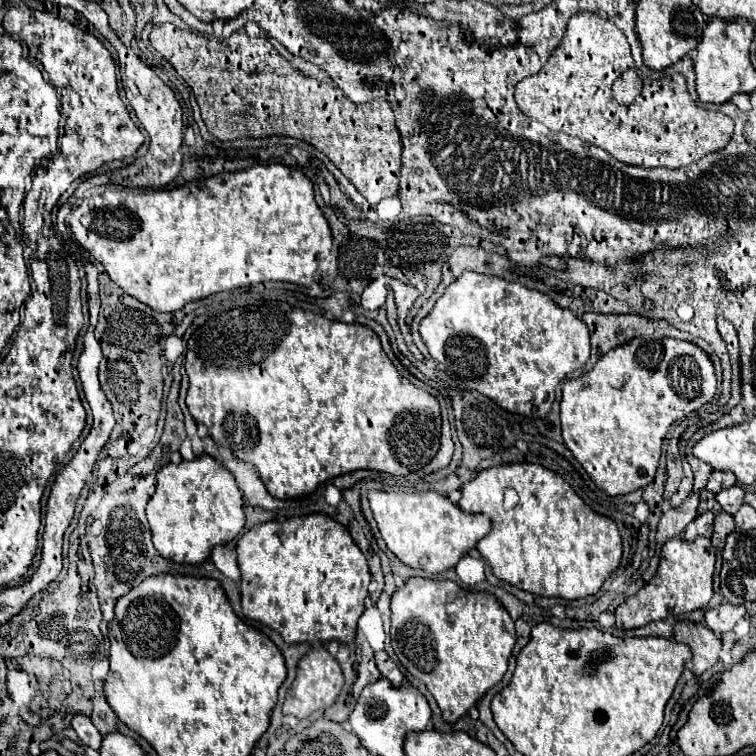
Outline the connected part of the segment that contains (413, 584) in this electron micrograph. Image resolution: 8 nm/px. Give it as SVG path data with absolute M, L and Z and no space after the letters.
M409 578L391 598L391 646L399 662L421 680L437 700L447 722L459 720L477 700L495 686L507 672L507 662L517 642L515 626L509 612L493 598L469 592L451 580Z

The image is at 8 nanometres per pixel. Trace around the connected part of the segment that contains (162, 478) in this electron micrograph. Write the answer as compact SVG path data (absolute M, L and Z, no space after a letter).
M211 456L167 464L157 472L157 488L147 504L147 522L157 552L175 564L201 564L219 544L231 542L243 528L243 498L235 476Z

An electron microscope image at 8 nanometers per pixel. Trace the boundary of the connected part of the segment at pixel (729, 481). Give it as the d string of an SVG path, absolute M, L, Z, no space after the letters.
M713 470L711 478L709 478L709 482L707 482L707 490L711 490L711 492L717 494L717 492L733 486L735 482L737 482L735 474L731 474L731 472L721 472L721 470Z

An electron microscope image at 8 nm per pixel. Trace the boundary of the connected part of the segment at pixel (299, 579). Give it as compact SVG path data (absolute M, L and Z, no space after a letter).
M327 514L253 526L237 540L241 608L251 620L277 630L287 644L337 640L351 644L371 582L363 552L345 526Z

